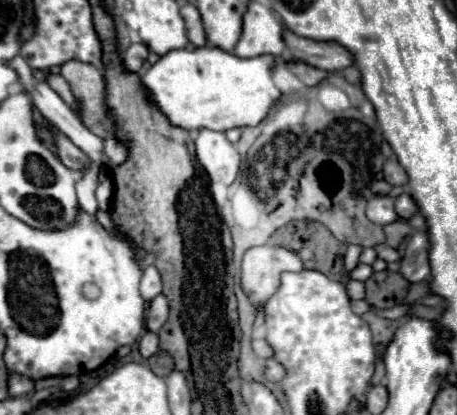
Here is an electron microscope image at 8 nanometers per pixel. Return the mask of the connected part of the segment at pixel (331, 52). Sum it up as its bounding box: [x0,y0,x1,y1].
[283,30,353,72]

